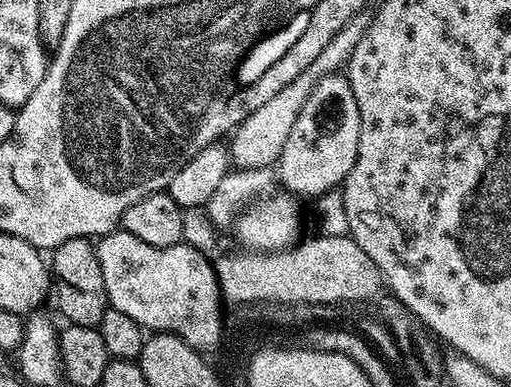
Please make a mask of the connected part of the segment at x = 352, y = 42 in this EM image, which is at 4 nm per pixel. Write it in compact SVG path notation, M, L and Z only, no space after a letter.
M359 16L346 24L344 28L340 28L340 32L336 32L336 36L325 46L324 52L320 52L320 56L312 60L309 68L300 72L300 76L296 76L292 84L280 88L280 92L276 92L276 96L272 96L268 104L256 108L252 116L248 116L237 125L237 129L232 134L234 140L228 146L230 161L237 169L264 169L273 167L277 163L279 156L284 152L284 144L288 144L288 132L292 132L292 124L296 124L296 116L300 116L300 108L304 108L308 96L322 78L341 71L350 61L356 44L360 44L360 36L364 36L366 24L367 19Z

